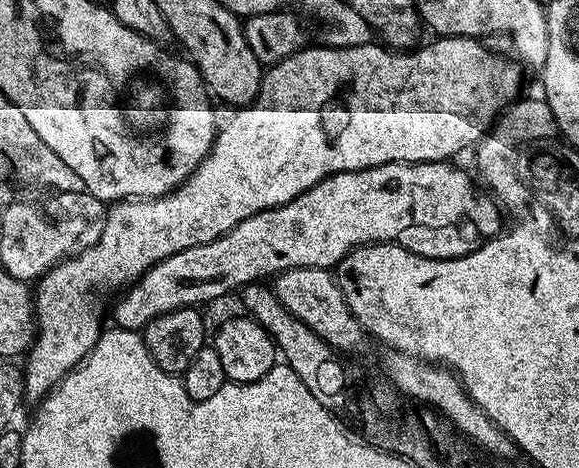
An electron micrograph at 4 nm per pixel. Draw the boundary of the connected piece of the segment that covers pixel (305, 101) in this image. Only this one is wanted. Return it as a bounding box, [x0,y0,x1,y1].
[23,37,522,404]

